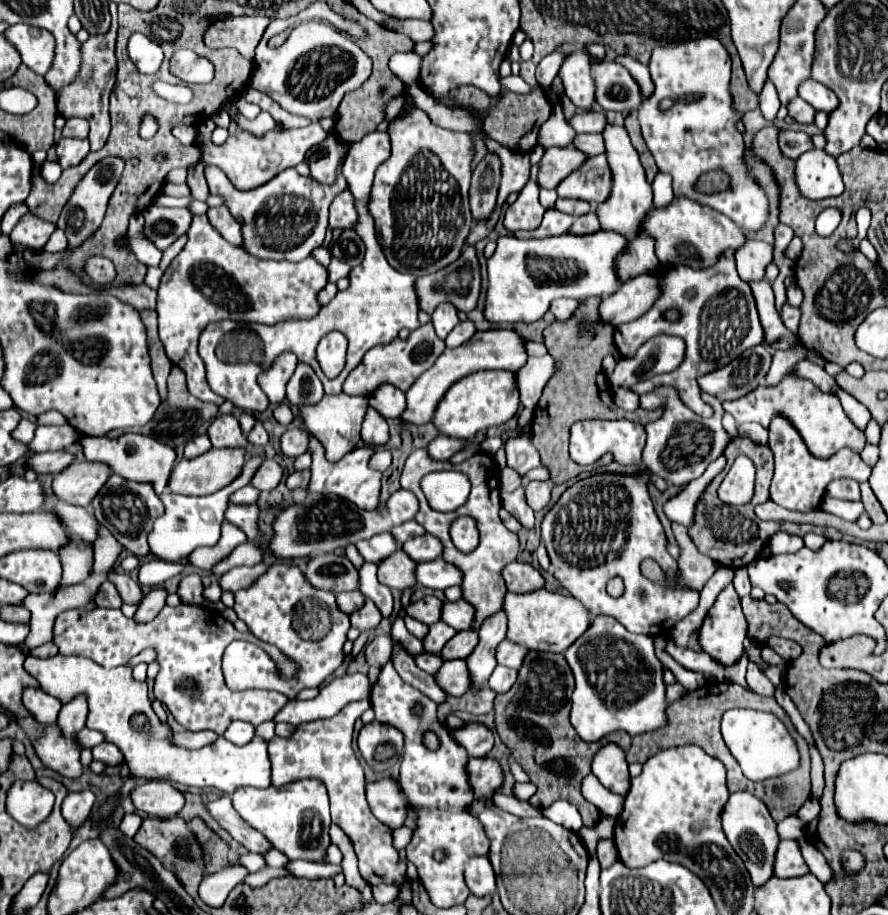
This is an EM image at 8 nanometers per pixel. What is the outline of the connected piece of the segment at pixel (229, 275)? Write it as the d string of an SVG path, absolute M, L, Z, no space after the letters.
M206 214L194 216L194 222L188 230L188 242L184 250L174 258L170 268L164 272L160 288L158 288L158 330L160 340L166 348L168 358L180 366L186 372L188 378L188 390L196 398L204 402L222 404L224 398L218 398L206 382L204 374L204 362L198 356L198 336L200 332L210 324L218 320L234 320L234 322L260 322L260 324L276 324L280 320L288 318L312 318L320 310L318 292L326 286L328 272L322 264L318 264L312 256L304 258L302 262L286 262L286 260L260 260L252 254L246 254L244 250L228 244L214 226L210 226L210 220Z

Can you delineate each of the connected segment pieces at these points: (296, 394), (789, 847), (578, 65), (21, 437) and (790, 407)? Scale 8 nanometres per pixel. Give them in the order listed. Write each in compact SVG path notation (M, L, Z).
M302 362L298 364L296 372L292 374L290 382L286 384L286 398L290 406L312 406L318 400L324 398L324 388L318 376L310 366L304 366Z
M782 840L780 842L778 852L776 852L774 872L778 878L794 878L794 876L802 876L802 874L810 872L796 840Z
M574 52L562 64L560 74L566 96L582 110L592 110L594 104L594 78L590 72L590 58L586 52Z
M22 420L14 430L14 440L22 442L22 444L28 444L34 438L34 430L36 430L36 426L30 420Z
M788 374L776 388L758 386L758 390L752 390L744 398L724 402L724 410L730 412L736 418L738 424L758 422L764 428L770 426L770 420L774 416L786 418L798 430L798 434L802 436L802 440L808 446L810 454L814 454L818 458L830 458L832 454L836 454L844 446L860 452L866 444L864 432L858 430L852 424L852 420L844 414L838 396L820 392L816 386L812 386L810 380L798 378L794 374Z

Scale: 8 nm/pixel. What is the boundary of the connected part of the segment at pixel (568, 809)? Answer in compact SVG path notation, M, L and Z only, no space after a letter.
M558 800L556 804L548 806L544 812L542 812L546 818L550 818L552 822L558 822L574 832L578 832L582 828L582 820L580 820L580 814L576 812L576 808L566 802L566 800Z

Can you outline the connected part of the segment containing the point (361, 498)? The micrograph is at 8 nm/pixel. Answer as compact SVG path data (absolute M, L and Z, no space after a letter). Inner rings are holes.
M310 436L310 452L312 452L312 468L310 468L312 470L312 480L310 480L310 490L312 492L316 492L316 494L336 494L340 498L346 498L346 500L354 502L362 510L374 510L378 506L382 474L368 466L368 460L374 454L374 448L370 448L370 446L356 448L356 450L348 452L338 464L330 464L324 458L322 444L314 436Z

